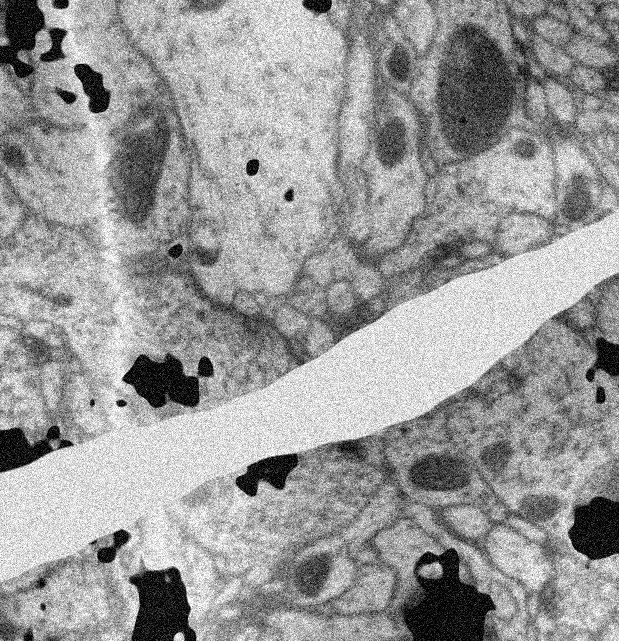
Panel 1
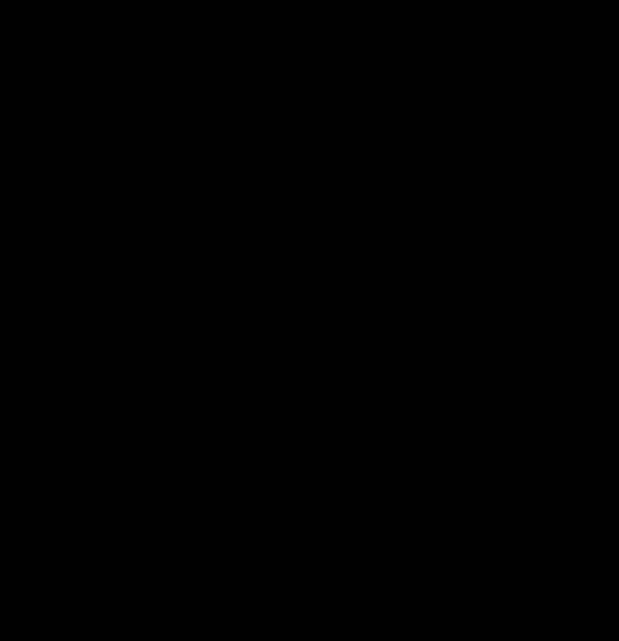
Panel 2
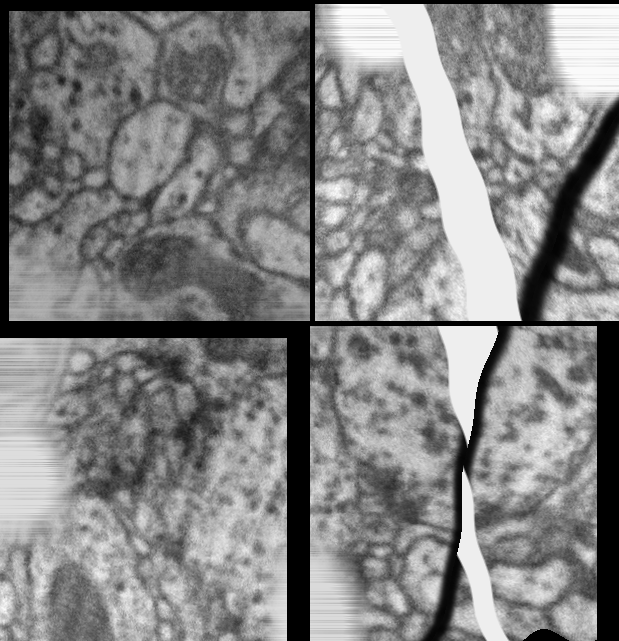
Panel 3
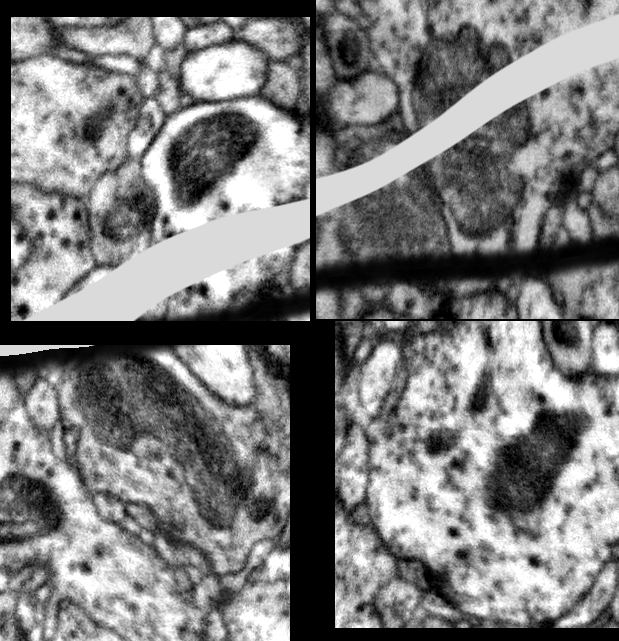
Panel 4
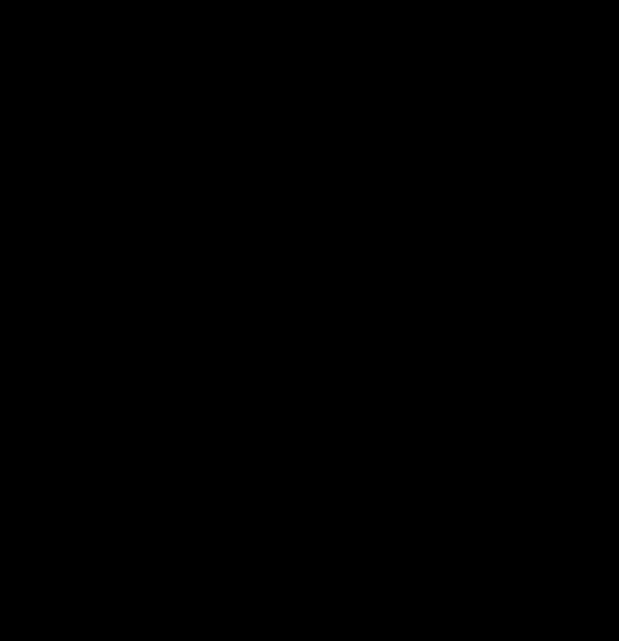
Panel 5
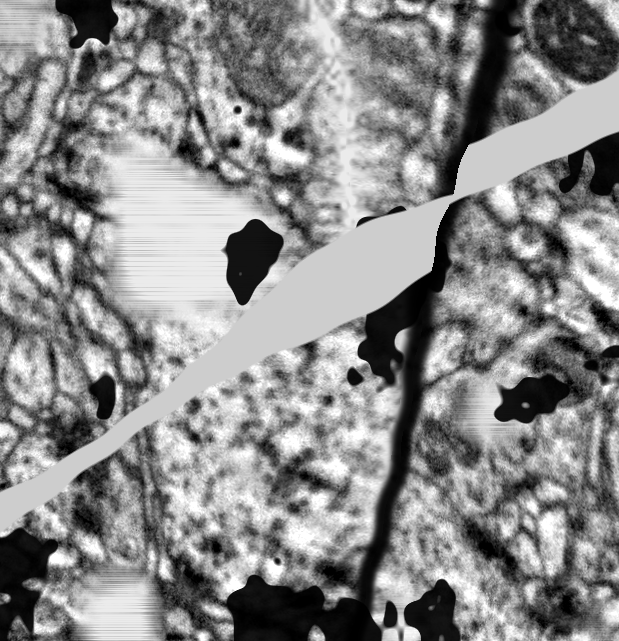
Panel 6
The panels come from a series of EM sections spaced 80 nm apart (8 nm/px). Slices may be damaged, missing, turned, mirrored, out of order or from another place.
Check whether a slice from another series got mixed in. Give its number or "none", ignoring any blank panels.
1

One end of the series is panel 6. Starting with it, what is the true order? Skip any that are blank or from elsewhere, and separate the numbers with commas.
6, 3, 4

